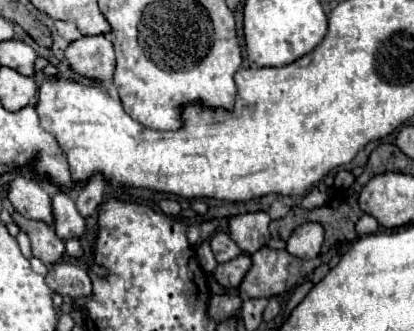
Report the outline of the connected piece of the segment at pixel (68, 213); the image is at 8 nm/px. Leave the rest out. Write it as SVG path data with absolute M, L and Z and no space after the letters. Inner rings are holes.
M64 191L54 193L52 211L54 211L54 229L58 237L70 239L70 237L80 237L84 233L84 217L78 213L68 193Z

